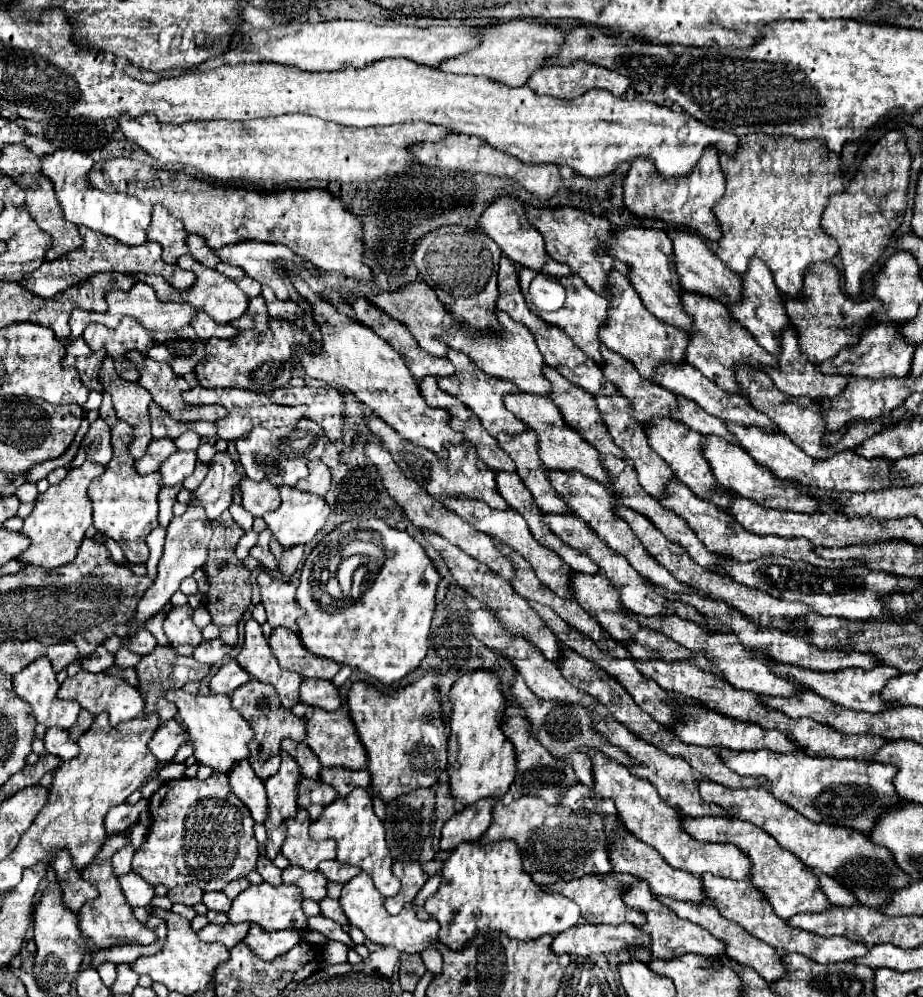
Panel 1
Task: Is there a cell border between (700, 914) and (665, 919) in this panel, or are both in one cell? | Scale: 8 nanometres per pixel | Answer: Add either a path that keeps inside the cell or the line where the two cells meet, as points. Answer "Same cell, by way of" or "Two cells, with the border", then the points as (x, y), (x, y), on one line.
Two cells, with the border (657, 896), (660, 903), (669, 906), (679, 918), (700, 924), (711, 932), (715, 938), (723, 941), (727, 945), (724, 954)

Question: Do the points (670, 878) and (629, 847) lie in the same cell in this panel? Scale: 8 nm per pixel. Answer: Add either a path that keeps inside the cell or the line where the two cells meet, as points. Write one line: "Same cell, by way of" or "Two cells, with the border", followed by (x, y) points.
Same cell, by way of (654, 861)

